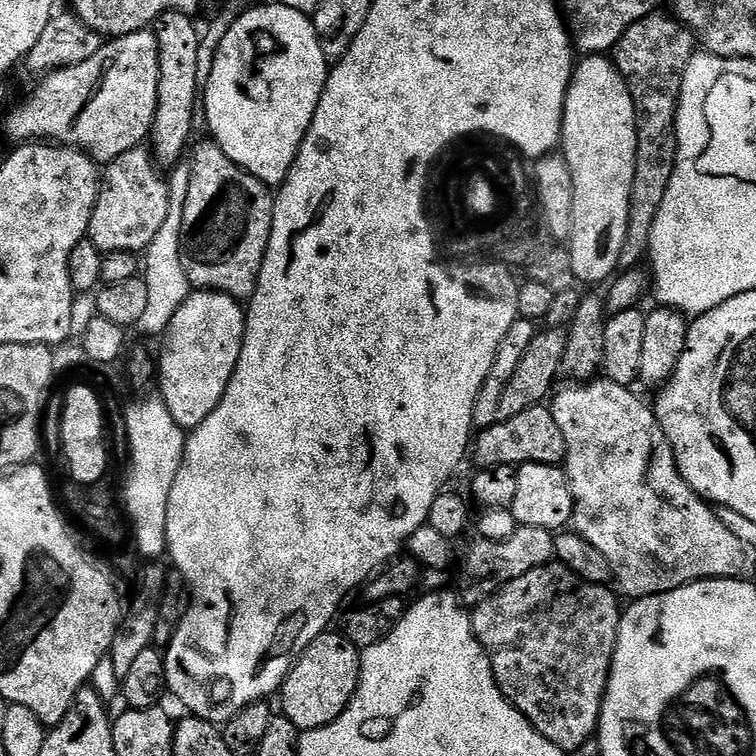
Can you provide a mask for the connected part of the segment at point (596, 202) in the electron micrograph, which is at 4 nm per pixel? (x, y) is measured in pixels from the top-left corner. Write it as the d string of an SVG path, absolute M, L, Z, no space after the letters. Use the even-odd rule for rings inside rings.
M607 55L586 56L575 65L564 103L562 153L573 178L570 251L574 274L581 285L603 285L620 268L636 161L634 102L622 74Z

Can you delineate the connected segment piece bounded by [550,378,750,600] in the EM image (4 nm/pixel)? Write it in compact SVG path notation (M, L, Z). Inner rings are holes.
M593 378L587 382L568 382L565 385L560 393L557 391L551 397L550 407L554 414L554 422L558 422L558 426L562 426L562 434L566 438L566 454L562 467L568 474L568 485L574 498L572 524L575 531L586 537L601 554L606 554L606 562L610 562L612 571L611 583L618 589L619 595L621 597L628 596L627 598L632 600L641 600L643 596L669 592L687 584L695 584L697 580L734 580L743 577L744 571L748 568L748 554L750 554L746 547L745 537L739 531L731 532L724 525L723 518L719 516L721 513L682 478L672 453L672 447L669 446L668 439L664 437L664 431L658 422L655 411L649 405L647 408L632 393L633 389L629 385L619 384L607 378Z

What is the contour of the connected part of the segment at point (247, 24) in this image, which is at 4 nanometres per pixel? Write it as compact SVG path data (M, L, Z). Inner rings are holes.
M265 2L249 7L218 47L209 81L202 89L202 118L204 114L204 120L212 131L211 139L242 171L258 178L269 189L279 189L292 169L300 143L306 138L329 71L330 62L322 54L322 46L318 46L318 34L311 15Z

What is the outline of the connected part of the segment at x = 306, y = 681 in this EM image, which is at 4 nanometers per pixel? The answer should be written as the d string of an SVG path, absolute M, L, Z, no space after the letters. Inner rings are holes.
M329 630L318 637L288 671L284 686L278 693L282 714L294 722L301 733L334 722L356 695L360 681L361 649L350 643L339 631Z

